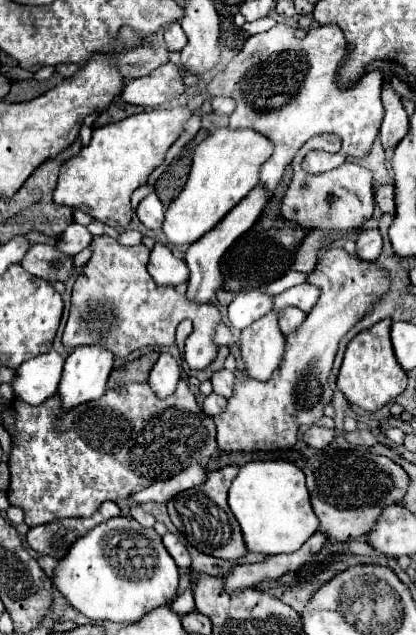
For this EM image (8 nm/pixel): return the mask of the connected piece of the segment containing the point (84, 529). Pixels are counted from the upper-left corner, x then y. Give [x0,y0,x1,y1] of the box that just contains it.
[27,502,121,560]

